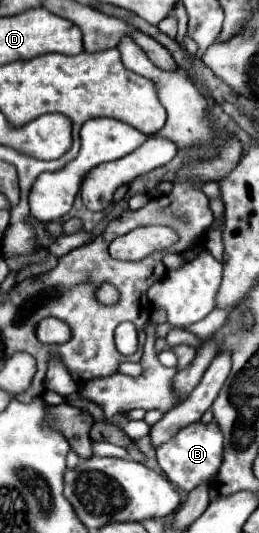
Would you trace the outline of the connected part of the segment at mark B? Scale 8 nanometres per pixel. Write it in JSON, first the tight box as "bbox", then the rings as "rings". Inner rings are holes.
{"bbox":[156,424,222,492],"rings":[[[190,424],[188,428],[182,428],[168,444],[160,446],[156,450],[156,458],[158,464],[162,468],[162,472],[166,474],[166,478],[176,484],[178,488],[190,492],[192,488],[196,488],[202,482],[210,482],[214,472],[218,472],[220,464],[222,464],[222,436],[220,436],[220,428],[216,424]]]}

